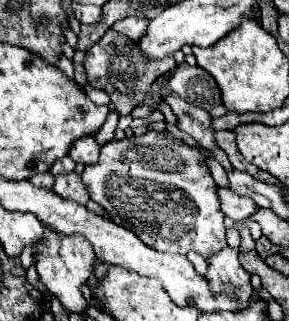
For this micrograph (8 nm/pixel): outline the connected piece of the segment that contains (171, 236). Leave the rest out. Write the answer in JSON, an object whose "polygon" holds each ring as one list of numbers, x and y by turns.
{"polygon":[[149,130,141,136,107,142,101,148,99,162,93,166,85,166,83,182,91,200,101,204,115,224,133,230,153,250,175,254,187,254,193,250,207,260,211,254,227,246,217,184,207,168,207,158,201,154,199,148,187,146,185,142,173,138,171,132]]}

